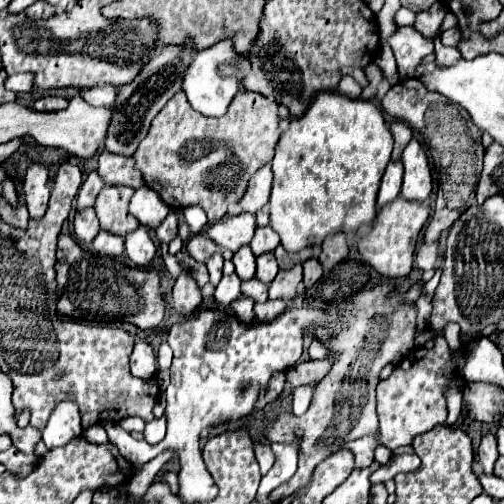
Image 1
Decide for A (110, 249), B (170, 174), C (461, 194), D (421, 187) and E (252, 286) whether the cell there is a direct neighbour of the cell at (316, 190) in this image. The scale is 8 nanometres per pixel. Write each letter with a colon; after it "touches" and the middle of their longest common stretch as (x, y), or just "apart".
A: apart
B: touches (275, 146)
C: touches (382, 111)
D: touches (402, 177)
E: apart

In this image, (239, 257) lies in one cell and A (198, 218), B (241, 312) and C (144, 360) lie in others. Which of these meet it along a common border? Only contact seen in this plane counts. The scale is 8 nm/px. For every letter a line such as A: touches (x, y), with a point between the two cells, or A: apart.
A: apart
B: apart
C: apart

